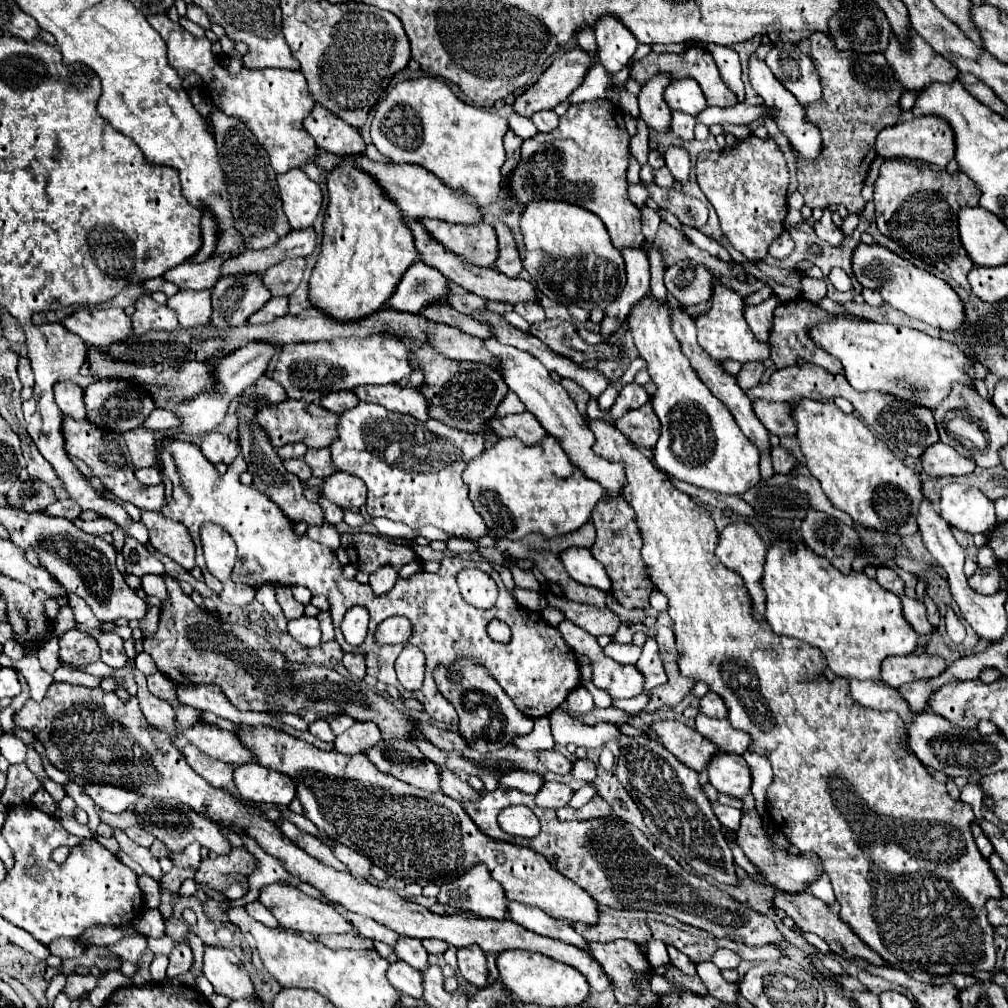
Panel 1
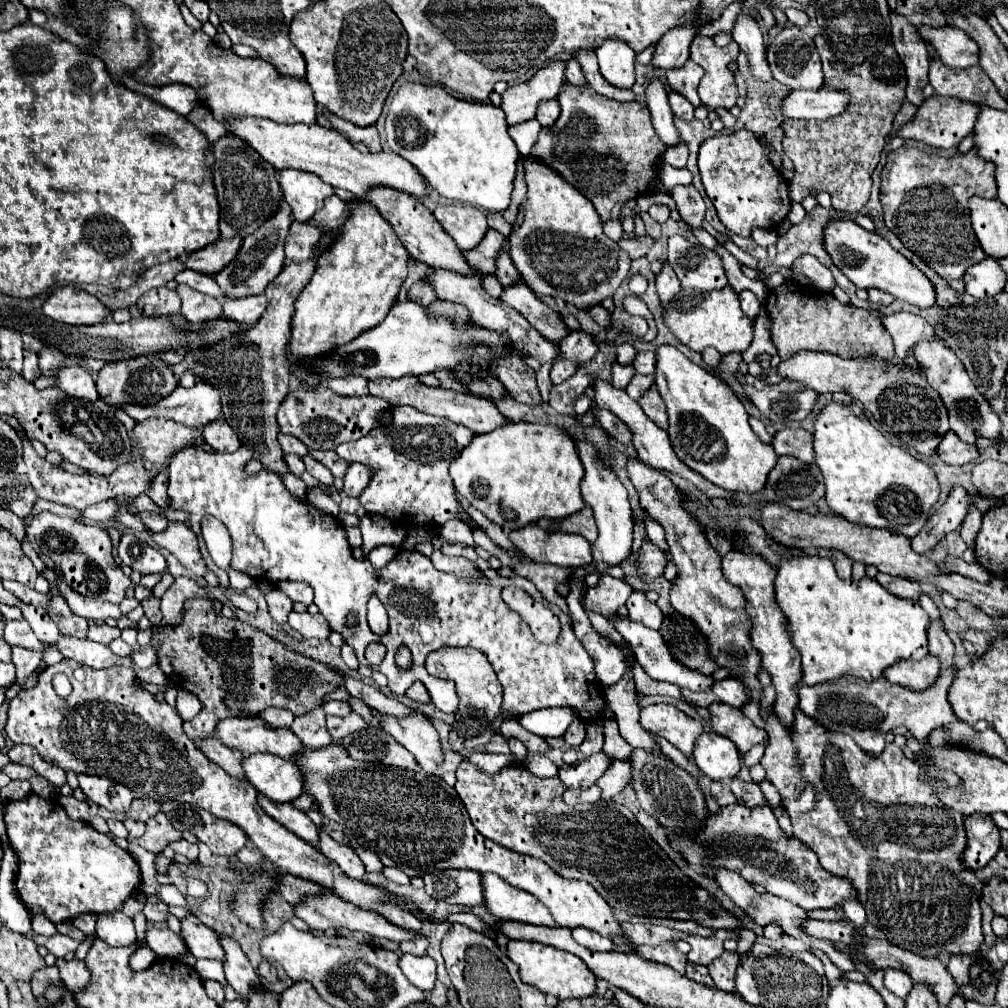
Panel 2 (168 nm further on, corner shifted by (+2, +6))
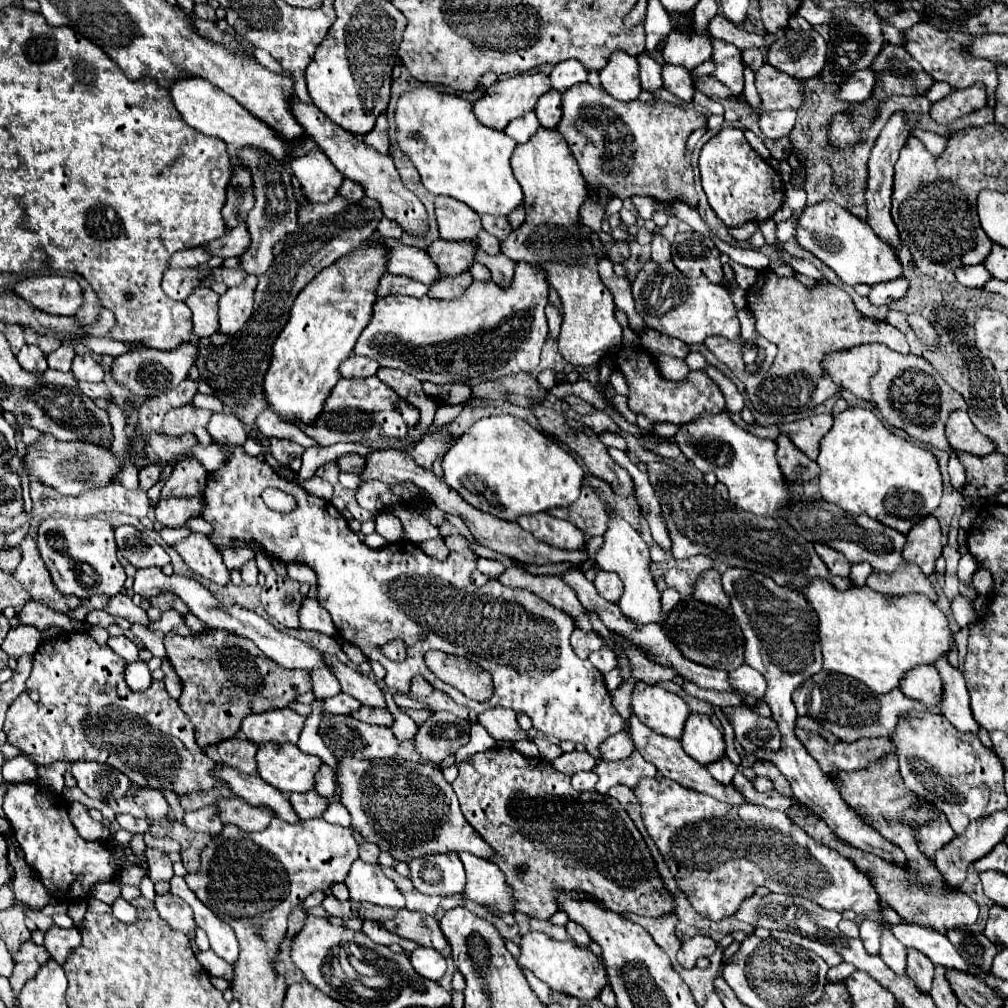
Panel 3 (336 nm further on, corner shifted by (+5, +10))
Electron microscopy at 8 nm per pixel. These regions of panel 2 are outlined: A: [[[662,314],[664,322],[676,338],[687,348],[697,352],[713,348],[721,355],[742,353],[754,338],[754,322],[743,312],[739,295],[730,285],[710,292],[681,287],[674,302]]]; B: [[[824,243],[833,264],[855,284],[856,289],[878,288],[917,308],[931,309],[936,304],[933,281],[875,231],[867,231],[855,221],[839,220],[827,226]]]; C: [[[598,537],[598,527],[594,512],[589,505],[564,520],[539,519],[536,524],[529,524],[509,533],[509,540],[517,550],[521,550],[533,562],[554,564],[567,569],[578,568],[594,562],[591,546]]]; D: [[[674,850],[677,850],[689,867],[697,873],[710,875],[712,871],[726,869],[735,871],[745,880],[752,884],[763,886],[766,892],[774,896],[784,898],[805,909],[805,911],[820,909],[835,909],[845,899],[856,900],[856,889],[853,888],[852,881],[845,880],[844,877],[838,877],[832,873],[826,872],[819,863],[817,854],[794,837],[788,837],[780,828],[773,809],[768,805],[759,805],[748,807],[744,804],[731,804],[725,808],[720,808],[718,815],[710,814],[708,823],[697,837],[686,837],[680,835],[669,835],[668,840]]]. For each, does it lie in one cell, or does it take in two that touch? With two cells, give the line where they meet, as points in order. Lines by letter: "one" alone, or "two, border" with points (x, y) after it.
A: one
B: one
C: two, border (535, 524), (545, 530), (577, 533), (582, 535), (591, 545)
D: one

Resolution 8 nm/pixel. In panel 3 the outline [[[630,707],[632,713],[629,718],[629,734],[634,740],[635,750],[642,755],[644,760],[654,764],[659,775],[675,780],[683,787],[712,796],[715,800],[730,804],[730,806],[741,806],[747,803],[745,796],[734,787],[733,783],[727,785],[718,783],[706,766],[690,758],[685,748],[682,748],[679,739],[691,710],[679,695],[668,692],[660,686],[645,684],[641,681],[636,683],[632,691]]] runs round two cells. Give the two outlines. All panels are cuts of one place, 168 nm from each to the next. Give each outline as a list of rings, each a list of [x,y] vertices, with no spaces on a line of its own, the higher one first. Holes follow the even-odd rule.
[[[642,681],[636,683],[632,691],[630,707],[638,720],[650,730],[674,739],[682,736],[684,723],[691,713],[688,704],[679,695]]]
[[[631,713],[629,718],[629,734],[632,735],[634,740],[635,750],[642,755],[644,760],[654,764],[659,775],[662,777],[675,780],[675,782],[678,782],[683,787],[707,794],[707,796],[712,796],[715,800],[730,804],[730,806],[741,806],[747,803],[745,796],[740,790],[734,787],[733,783],[727,785],[718,783],[718,780],[714,779],[710,772],[708,772],[706,766],[699,764],[694,758],[690,758],[686,754],[685,748],[682,748],[682,743],[680,743],[679,739],[662,736],[662,734],[650,730],[633,713]]]

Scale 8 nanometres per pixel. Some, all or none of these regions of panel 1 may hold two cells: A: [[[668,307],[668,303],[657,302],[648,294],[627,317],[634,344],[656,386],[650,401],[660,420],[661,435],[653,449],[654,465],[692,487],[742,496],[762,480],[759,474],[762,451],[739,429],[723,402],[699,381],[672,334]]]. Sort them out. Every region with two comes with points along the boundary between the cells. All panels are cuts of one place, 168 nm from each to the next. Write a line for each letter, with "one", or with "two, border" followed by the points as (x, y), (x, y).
A: one

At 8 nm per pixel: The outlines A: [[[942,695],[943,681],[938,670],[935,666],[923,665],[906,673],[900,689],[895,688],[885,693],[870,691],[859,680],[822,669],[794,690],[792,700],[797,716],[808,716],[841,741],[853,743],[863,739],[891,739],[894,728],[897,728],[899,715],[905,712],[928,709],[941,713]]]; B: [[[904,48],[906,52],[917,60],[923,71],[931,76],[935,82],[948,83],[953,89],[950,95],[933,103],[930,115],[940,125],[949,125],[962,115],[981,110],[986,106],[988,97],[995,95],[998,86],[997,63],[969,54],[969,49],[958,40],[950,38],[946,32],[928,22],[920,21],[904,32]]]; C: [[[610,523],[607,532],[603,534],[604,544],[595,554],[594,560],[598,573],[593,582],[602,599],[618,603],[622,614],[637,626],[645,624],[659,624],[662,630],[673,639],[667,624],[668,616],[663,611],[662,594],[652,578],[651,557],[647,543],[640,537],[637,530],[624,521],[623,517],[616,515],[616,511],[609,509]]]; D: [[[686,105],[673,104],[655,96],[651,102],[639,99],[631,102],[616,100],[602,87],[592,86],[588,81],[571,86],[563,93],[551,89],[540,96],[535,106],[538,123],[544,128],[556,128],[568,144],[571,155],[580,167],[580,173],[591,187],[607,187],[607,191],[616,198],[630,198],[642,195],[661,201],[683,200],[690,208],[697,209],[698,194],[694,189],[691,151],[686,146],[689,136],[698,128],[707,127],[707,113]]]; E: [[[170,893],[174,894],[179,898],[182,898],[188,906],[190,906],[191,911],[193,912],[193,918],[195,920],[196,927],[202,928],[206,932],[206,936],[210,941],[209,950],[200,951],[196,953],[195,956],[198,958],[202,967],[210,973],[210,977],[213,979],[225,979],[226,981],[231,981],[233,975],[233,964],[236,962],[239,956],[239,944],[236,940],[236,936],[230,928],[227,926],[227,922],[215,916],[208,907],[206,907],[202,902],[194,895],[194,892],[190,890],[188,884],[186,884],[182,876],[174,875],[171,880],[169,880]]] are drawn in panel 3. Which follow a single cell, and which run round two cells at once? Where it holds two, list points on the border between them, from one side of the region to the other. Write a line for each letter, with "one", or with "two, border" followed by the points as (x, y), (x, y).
A: two, border (900, 689), (905, 695), (926, 706), (939, 707)
B: two, border (953, 90), (980, 82), (985, 87), (987, 97)
C: two, border (598, 569), (613, 571), (620, 578), (622, 593), (618, 602)
D: two, border (562, 93), (561, 118), (556, 127)
E: two, border (210, 949), (221, 957), (232, 965)

